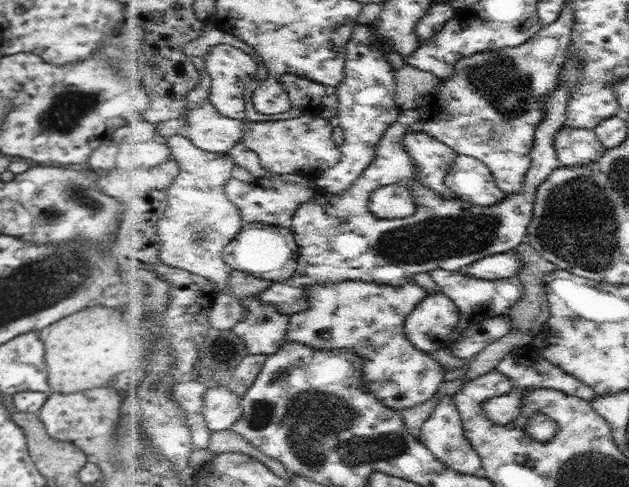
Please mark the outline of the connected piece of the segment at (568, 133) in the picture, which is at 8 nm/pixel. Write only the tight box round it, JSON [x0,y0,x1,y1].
[557,124,607,166]

